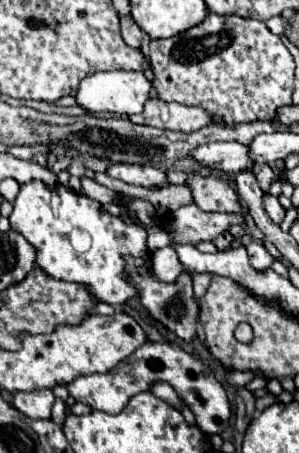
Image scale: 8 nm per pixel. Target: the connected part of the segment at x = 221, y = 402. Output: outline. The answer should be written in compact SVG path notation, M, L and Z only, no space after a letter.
M149 342L141 346L135 354L131 354L121 366L105 374L79 376L71 384L67 384L67 390L77 402L83 402L95 410L117 414L127 406L131 396L139 392L147 392L151 382L155 380L165 380L175 388L175 392L191 406L195 414L195 424L205 434L209 436L219 434L227 426L229 416L231 416L231 406L229 406L229 398L221 382L215 378L211 368L205 366L199 358L195 358L193 354L169 342Z

